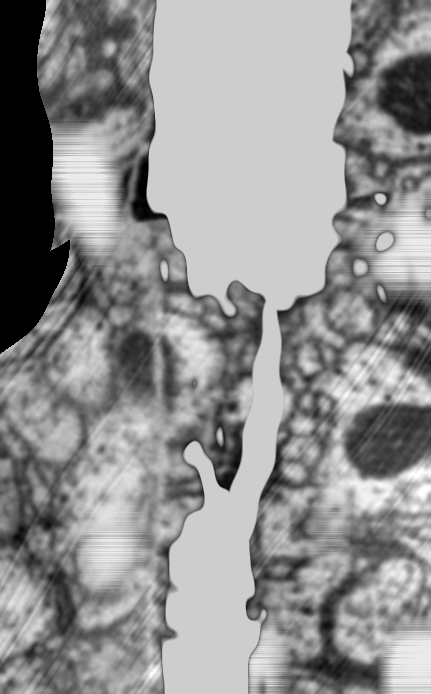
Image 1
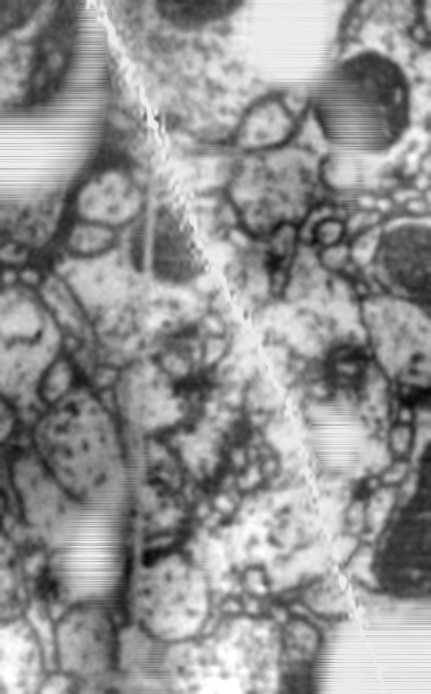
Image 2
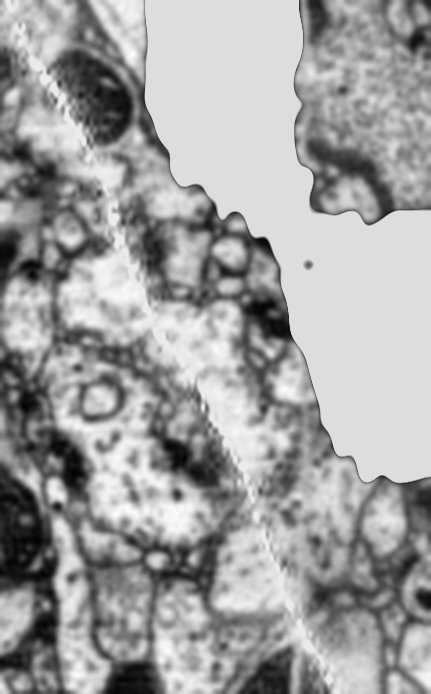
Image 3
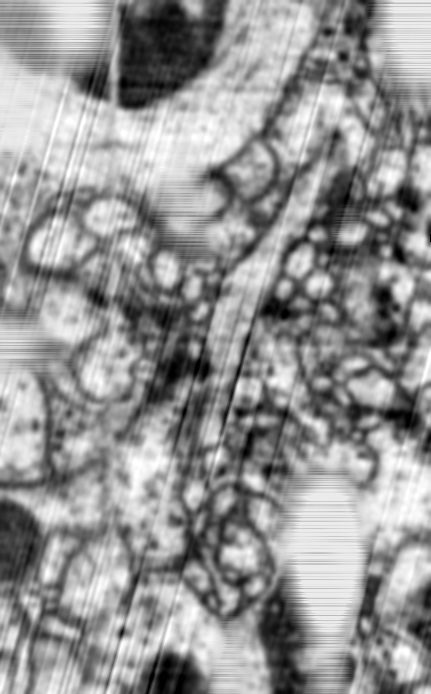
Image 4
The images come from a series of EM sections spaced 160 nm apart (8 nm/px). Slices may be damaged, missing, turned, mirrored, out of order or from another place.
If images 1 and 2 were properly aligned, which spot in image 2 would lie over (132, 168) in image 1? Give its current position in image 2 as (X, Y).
(145, 215)

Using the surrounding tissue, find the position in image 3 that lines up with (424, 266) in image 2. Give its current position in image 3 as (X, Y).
(9, 240)

